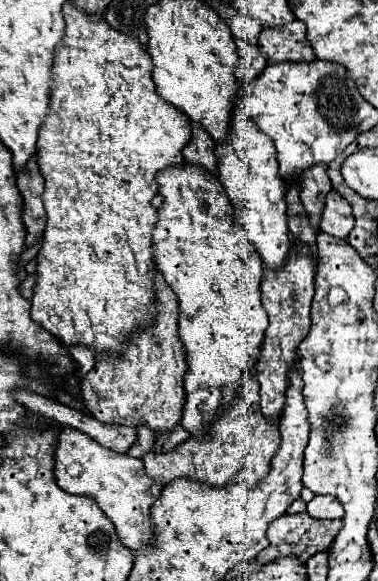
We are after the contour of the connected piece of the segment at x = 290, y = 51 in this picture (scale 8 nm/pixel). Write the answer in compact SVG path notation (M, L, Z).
M289 25L283 27L265 27L259 35L259 51L269 63L283 61L313 61L315 53L307 41L297 41L289 31Z

